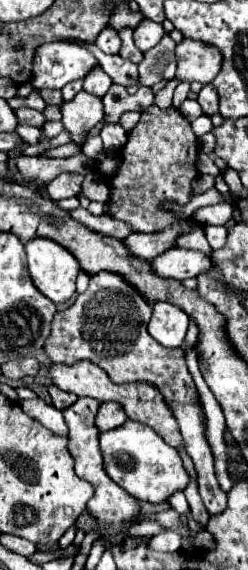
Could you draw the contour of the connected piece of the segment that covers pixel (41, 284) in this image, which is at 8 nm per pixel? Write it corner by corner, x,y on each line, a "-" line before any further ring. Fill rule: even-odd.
46,238
30,240
26,244
26,254
32,284
54,304
68,302
76,292
78,260
66,248

